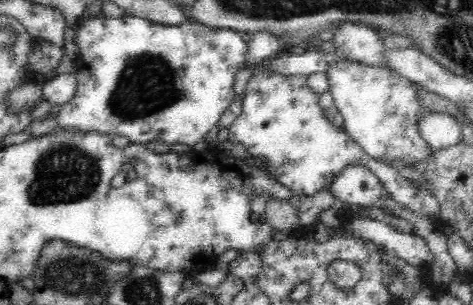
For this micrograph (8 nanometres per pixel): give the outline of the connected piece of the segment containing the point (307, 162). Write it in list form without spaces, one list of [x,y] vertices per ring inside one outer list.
[[[260,71],[248,80],[246,91],[242,95],[242,111],[228,127],[228,139],[232,143],[244,145],[254,159],[262,159],[271,177],[290,189],[292,194],[310,197],[331,184],[348,165],[361,163],[369,167],[369,170],[384,184],[384,188],[392,199],[405,208],[412,207],[412,211],[436,211],[436,207],[439,207],[440,201],[437,196],[412,195],[412,187],[408,187],[408,180],[396,168],[367,156],[345,130],[331,124],[322,112],[322,108],[316,104],[318,103],[317,93],[308,87],[306,76],[282,76],[279,73]]]

